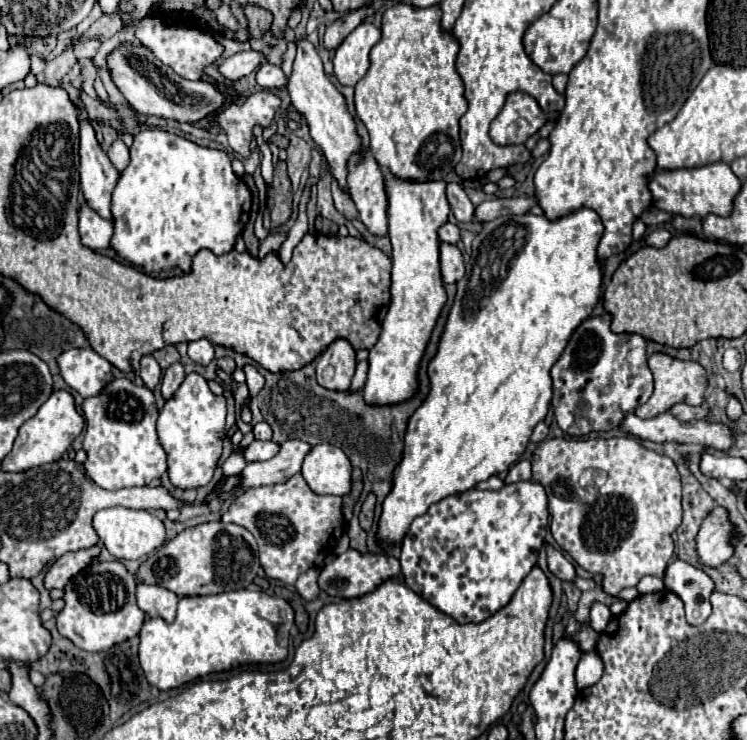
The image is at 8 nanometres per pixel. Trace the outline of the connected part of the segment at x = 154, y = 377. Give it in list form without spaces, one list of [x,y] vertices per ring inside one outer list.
[[[145,355],[141,359],[141,371],[139,371],[139,375],[145,381],[145,385],[149,389],[153,389],[161,381],[161,367],[159,367],[159,363],[151,355]]]

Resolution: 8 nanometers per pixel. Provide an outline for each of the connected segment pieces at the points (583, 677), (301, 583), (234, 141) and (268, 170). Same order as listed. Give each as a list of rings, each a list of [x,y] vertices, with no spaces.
[[[591,651],[591,653],[583,653],[583,657],[579,659],[579,665],[577,665],[577,687],[579,689],[585,689],[585,687],[591,687],[593,683],[597,683],[603,675],[603,663],[601,663],[601,657]]]
[[[309,569],[309,571],[305,571],[305,573],[297,579],[297,583],[295,583],[297,593],[299,593],[305,601],[313,601],[313,599],[319,597],[317,577],[319,577],[319,569]]]
[[[259,91],[247,97],[241,107],[229,103],[221,113],[217,113],[215,121],[227,131],[231,149],[241,157],[249,159],[253,127],[259,125],[261,129],[267,129],[280,106],[281,99],[273,91]]]
[[[261,143],[259,149],[263,151],[263,159],[261,159],[261,173],[263,173],[263,179],[269,187],[269,179],[273,179],[273,161],[271,161],[271,151],[267,147],[267,143]]]

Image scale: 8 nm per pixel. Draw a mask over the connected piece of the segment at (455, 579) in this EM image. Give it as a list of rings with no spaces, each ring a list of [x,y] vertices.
[[[537,481],[503,485],[499,491],[469,489],[461,495],[447,497],[431,505],[425,515],[417,517],[401,543],[399,561],[405,585],[459,623],[483,621],[509,603],[523,577],[537,563],[547,525],[547,493]]]

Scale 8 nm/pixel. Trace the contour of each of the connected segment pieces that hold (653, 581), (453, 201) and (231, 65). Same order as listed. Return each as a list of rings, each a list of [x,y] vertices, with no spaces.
[[[643,577],[641,581],[639,581],[639,585],[637,585],[637,591],[641,593],[641,595],[645,595],[645,593],[655,593],[655,591],[661,591],[663,589],[663,581],[659,579],[659,577]]]
[[[447,183],[447,199],[449,199],[455,219],[473,221],[473,203],[469,201],[469,197],[465,195],[459,183]]]
[[[243,51],[243,53],[235,53],[233,57],[225,59],[219,67],[221,75],[229,81],[235,81],[235,79],[241,79],[249,73],[253,73],[261,63],[265,63],[265,53],[263,51]]]

